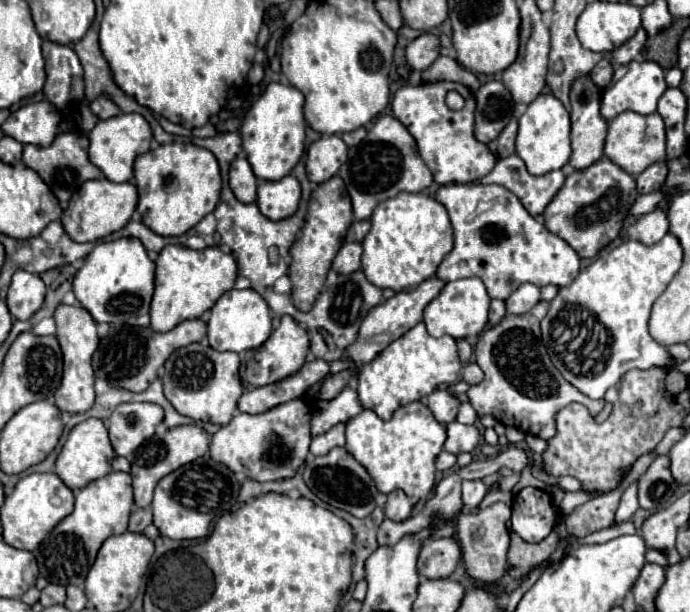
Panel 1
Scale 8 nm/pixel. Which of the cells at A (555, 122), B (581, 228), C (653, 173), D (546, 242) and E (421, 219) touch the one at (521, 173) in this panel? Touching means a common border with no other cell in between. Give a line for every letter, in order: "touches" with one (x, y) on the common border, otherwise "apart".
A: touches (529, 171)
B: touches (554, 195)
C: apart
D: touches (511, 193)
E: apart

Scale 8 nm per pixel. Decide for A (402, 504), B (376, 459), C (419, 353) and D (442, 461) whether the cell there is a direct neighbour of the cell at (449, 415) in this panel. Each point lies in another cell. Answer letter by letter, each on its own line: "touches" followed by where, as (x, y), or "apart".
A: apart
B: touches (433, 414)
C: touches (433, 391)
D: apart

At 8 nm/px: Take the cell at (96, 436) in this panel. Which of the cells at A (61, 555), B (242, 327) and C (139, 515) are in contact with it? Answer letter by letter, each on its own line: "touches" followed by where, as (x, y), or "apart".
A: touches (93, 479)
B: apart
C: apart

